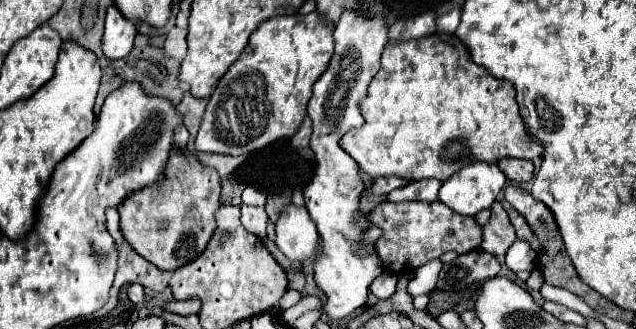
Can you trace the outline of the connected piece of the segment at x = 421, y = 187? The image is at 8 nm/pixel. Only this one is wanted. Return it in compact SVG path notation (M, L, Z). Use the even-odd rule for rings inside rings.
M425 178L425 180L413 180L403 188L393 190L387 198L391 202L403 202L403 200L425 200L425 202L433 202L437 200L439 188L443 182L439 182L437 178Z

